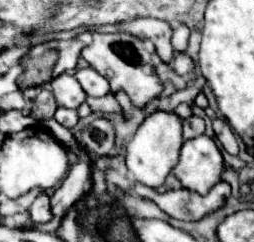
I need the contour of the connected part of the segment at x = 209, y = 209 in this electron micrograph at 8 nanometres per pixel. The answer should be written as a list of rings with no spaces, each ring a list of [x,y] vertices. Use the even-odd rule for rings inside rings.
[[[105,171],[105,177],[111,179],[123,191],[133,191],[133,193],[145,197],[145,199],[155,201],[167,215],[171,215],[175,219],[181,219],[181,221],[197,221],[197,219],[205,217],[207,213],[213,213],[219,207],[223,207],[225,201],[231,197],[231,187],[225,181],[217,183],[207,195],[199,195],[191,189],[157,193],[155,189],[151,189],[147,185],[125,181],[127,179],[125,175],[119,175],[119,173],[109,175],[109,171]]]

